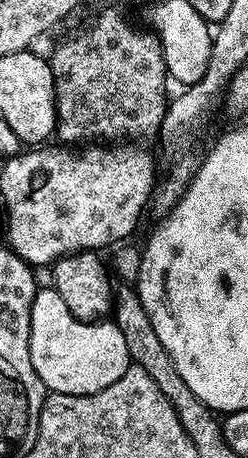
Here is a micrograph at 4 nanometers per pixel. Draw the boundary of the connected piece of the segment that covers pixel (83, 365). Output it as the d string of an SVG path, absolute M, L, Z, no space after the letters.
M54 289L37 290L32 302L30 317L30 361L34 361L34 373L44 382L49 392L57 391L63 395L93 395L118 381L122 373L130 366L126 340L118 333L115 323L111 321L93 321L83 323L66 309L66 301L58 297Z

